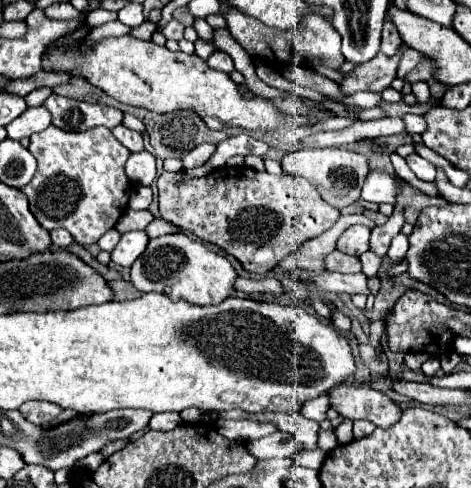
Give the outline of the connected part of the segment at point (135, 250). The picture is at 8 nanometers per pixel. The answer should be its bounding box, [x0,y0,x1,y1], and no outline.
[110,231,148,267]

